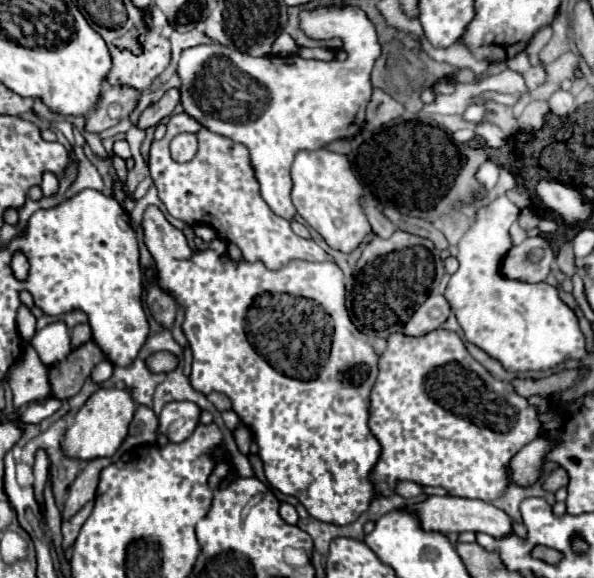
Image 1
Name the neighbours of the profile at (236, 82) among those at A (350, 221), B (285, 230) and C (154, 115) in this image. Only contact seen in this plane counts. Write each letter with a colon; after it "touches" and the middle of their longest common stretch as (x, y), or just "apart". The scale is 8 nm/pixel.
A: touches (291, 177)
B: touches (250, 162)
C: touches (179, 94)

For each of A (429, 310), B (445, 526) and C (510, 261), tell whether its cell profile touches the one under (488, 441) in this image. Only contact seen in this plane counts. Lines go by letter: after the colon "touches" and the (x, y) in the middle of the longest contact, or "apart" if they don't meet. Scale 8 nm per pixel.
A: touches (420, 335)
B: touches (468, 497)
C: apart

